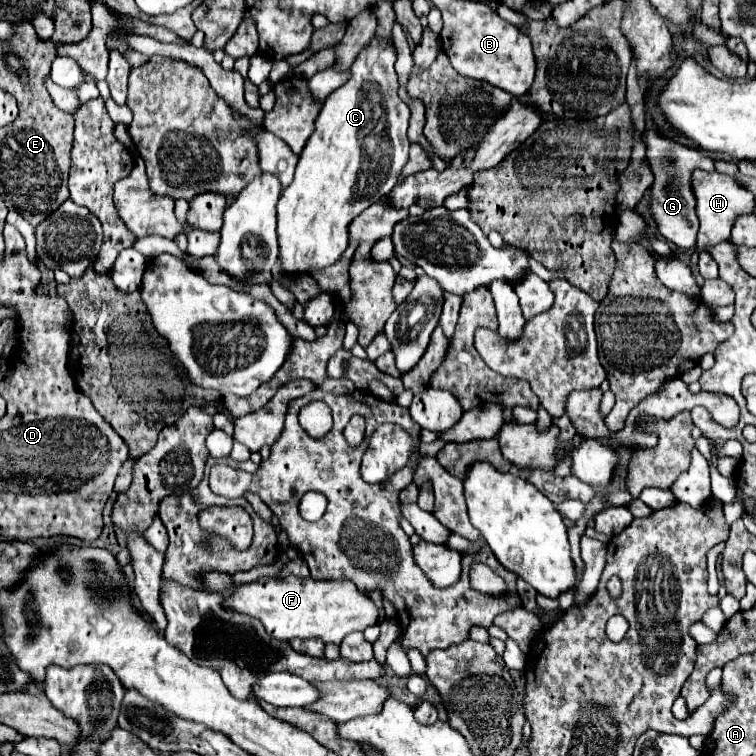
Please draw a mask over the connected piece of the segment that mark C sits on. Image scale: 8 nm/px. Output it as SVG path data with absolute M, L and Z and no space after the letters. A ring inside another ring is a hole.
M373 40L363 48L357 60L351 66L351 78L327 96L321 114L315 122L315 132L307 140L299 164L295 170L293 182L283 190L277 202L277 238L279 238L279 262L281 276L301 276L323 270L335 264L349 242L349 224L357 218L367 206L387 196L397 184L397 174L409 160L409 108L397 96L397 72L395 72L397 52L387 40ZM363 178L363 186L369 186L369 192L359 192L357 182Z

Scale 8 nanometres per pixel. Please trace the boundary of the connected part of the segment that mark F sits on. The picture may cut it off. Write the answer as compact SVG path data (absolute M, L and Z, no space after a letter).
M203 574L203 588L209 592L223 592L233 588L233 596L223 600L227 608L261 620L267 634L279 640L291 638L321 638L325 644L339 644L351 632L363 632L379 624L381 612L369 596L357 590L351 580L313 580L313 578L259 578L251 584L235 586L229 574Z

